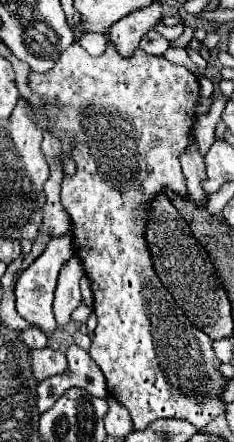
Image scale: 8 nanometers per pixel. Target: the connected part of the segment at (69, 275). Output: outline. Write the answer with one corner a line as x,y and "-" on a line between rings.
73,254
69,262
59,272
57,288
55,288
55,302
53,302
53,312
57,322
69,322
71,312
79,306
81,302
81,292
79,292
79,280
85,276
85,270
81,270
81,260

